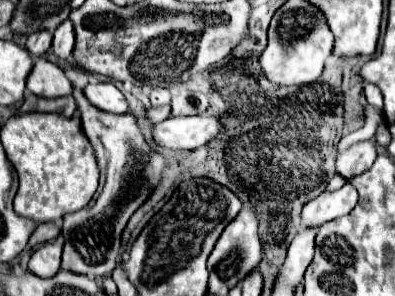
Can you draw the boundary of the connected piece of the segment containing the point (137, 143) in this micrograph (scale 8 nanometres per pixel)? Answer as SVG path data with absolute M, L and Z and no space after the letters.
M74 88L72 96L76 98L80 110L84 134L92 142L96 158L100 160L102 182L98 194L88 202L88 206L64 216L62 236L66 238L66 244L62 254L62 268L86 274L90 278L102 278L116 268L122 232L130 216L150 198L154 188L160 184L164 170L168 168L168 160L150 148L132 112L110 114L98 110L88 102L80 88Z

